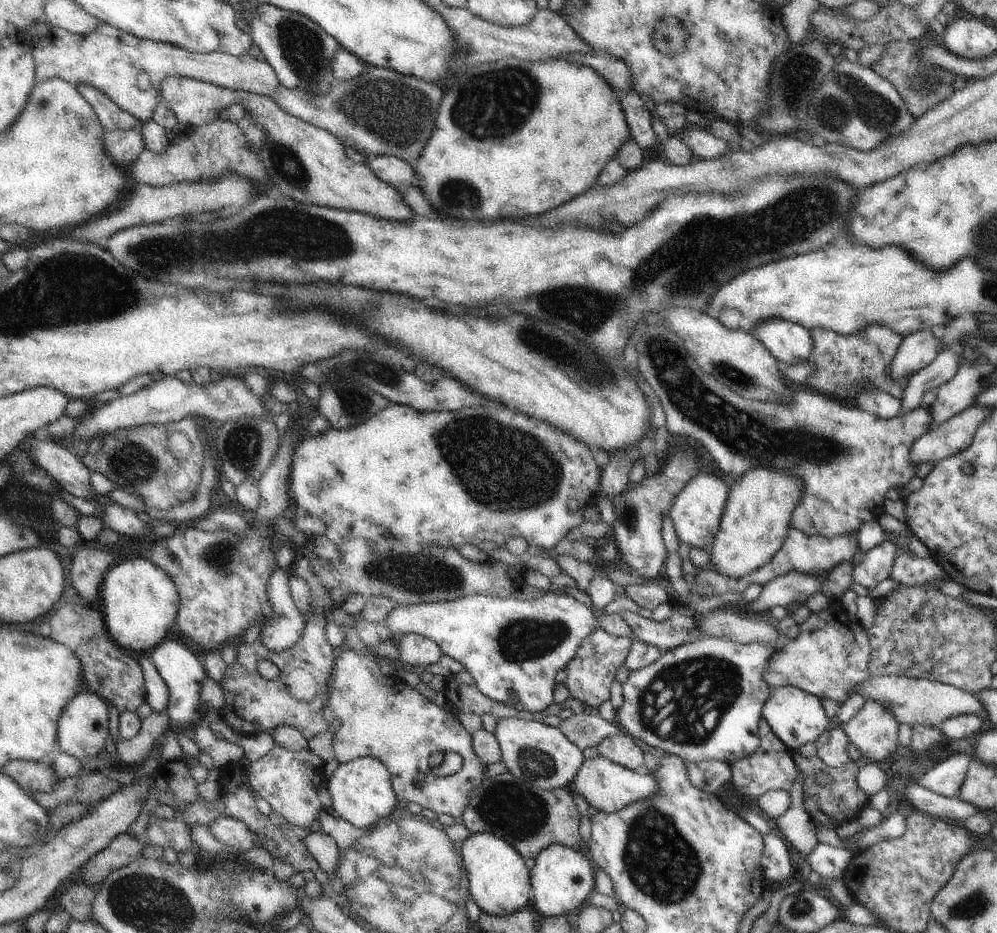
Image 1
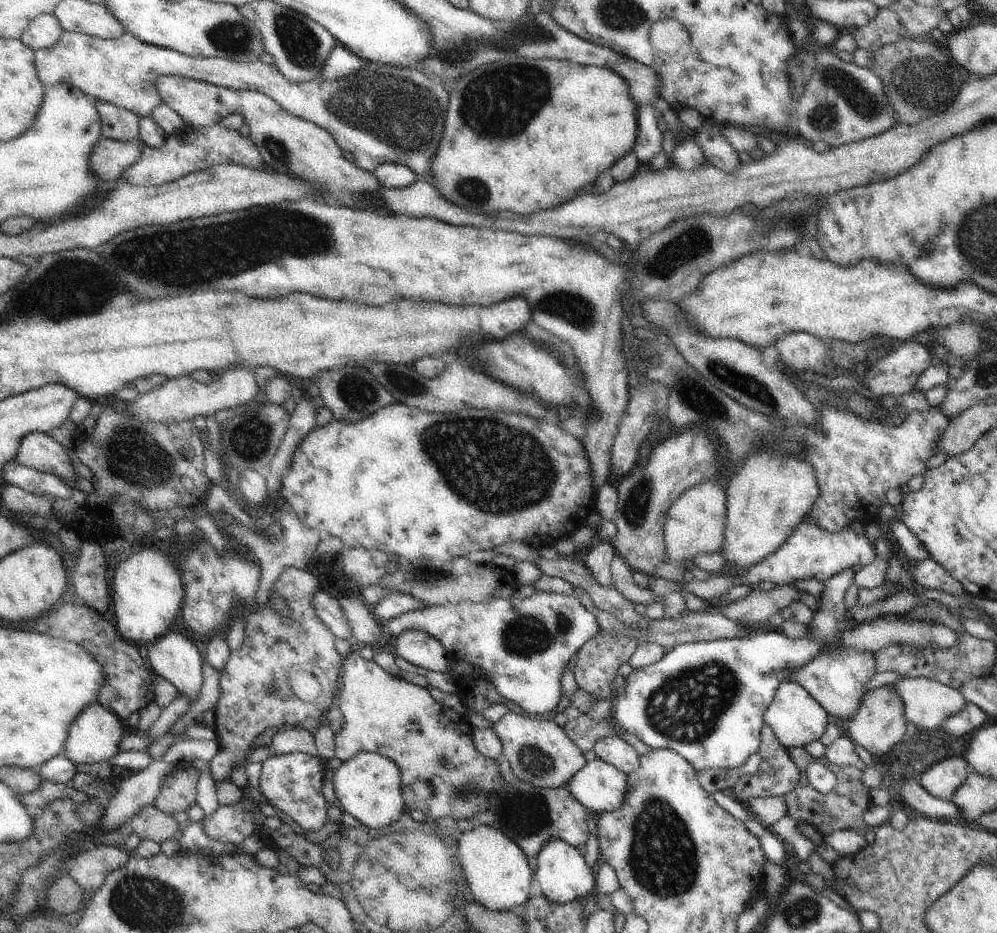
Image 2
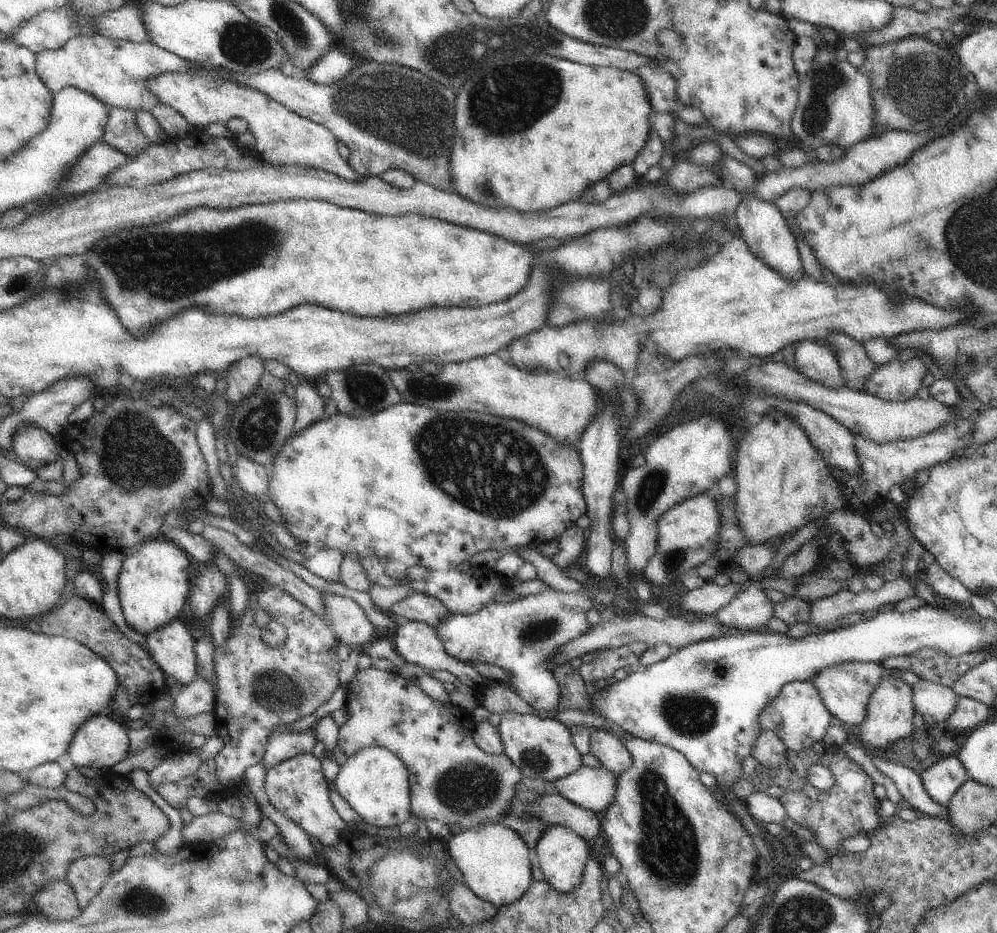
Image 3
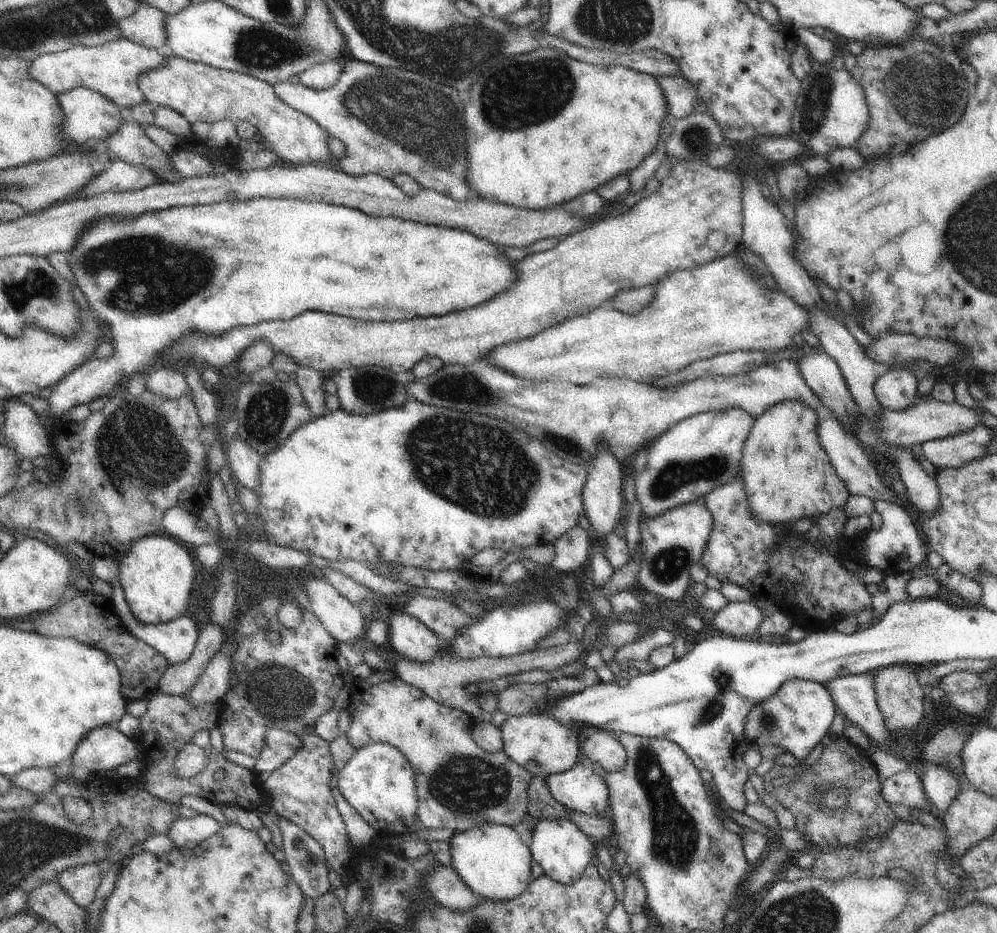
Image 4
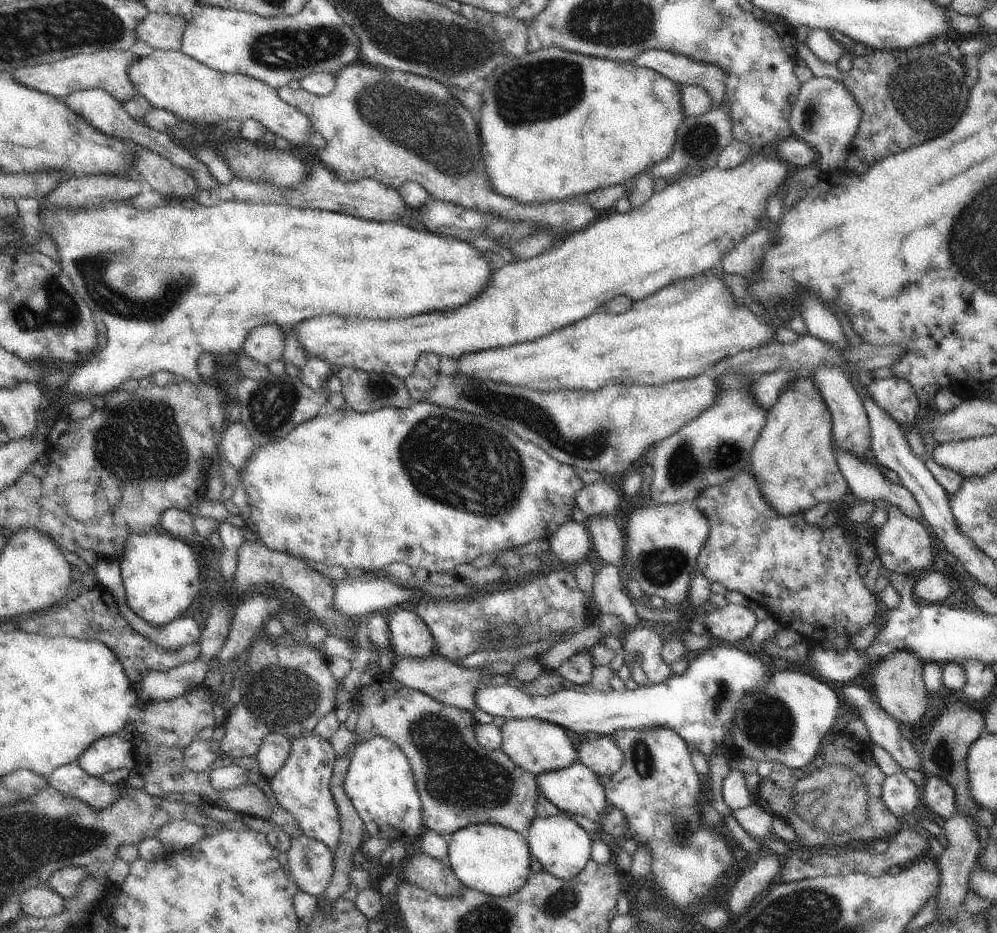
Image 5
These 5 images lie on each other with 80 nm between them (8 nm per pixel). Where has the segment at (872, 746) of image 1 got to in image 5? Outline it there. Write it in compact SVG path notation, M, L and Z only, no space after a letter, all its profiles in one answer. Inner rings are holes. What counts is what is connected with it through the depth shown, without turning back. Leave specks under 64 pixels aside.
M898 649L880 659L868 673L873 684L873 695L878 704L898 722L916 723L926 712L927 690L924 685L923 668L926 662L908 649Z

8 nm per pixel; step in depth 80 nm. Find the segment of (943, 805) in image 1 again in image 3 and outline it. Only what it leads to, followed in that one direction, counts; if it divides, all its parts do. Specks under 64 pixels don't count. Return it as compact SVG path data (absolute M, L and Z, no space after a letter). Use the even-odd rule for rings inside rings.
M876 756L871 757L879 770L895 784L901 794L902 803L913 807L921 816L946 817L949 808L940 806L930 798L922 784L921 775L916 774L912 768L882 762Z

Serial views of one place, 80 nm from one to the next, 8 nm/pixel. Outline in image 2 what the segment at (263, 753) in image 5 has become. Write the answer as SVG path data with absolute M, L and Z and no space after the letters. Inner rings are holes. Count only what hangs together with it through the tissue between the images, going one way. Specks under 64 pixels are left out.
M300 727L280 728L268 745L271 757L290 753L316 755L315 735Z

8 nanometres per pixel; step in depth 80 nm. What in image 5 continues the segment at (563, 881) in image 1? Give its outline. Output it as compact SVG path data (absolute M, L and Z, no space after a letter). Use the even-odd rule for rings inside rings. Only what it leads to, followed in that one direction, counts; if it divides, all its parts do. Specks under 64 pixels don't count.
M554 815L549 817L535 817L529 826L527 843L533 859L538 860L555 877L564 880L574 878L586 866L591 858L591 844L593 835L582 825L578 824L570 815Z

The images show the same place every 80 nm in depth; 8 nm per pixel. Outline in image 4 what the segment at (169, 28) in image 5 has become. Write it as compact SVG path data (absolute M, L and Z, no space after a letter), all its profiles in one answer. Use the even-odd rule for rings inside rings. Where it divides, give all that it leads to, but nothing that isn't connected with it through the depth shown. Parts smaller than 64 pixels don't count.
M142 2L139 10L119 25L124 38L149 49L165 51L168 20L167 13Z

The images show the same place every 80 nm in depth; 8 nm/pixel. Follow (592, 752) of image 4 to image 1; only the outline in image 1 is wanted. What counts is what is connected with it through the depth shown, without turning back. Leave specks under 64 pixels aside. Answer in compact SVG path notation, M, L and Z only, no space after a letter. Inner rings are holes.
M628 733L622 735L607 736L596 747L599 756L611 760L630 770L644 769L644 751L632 741Z

